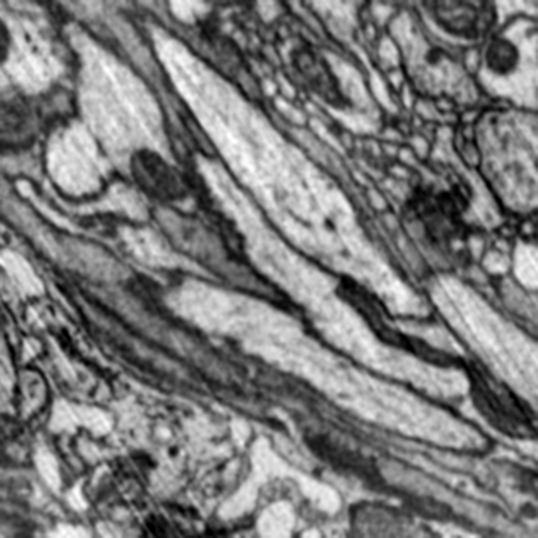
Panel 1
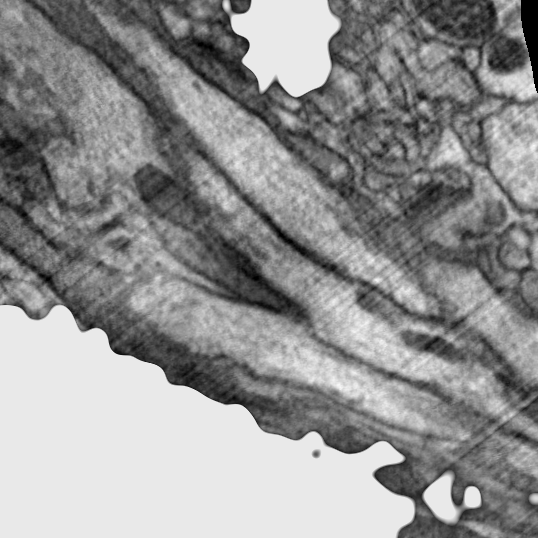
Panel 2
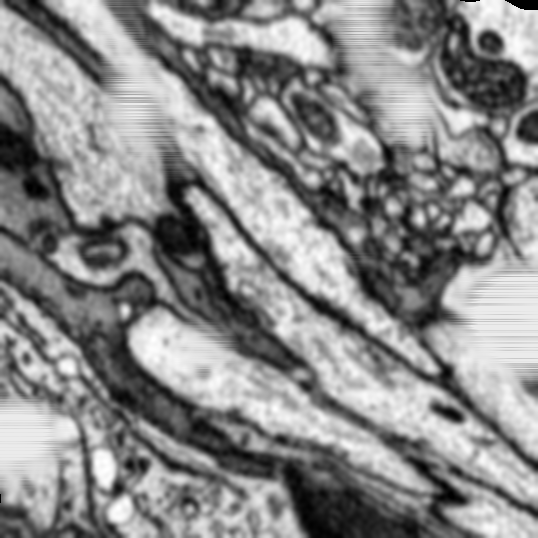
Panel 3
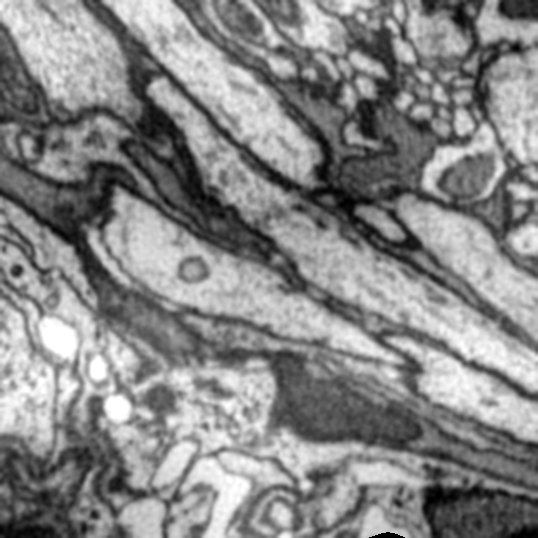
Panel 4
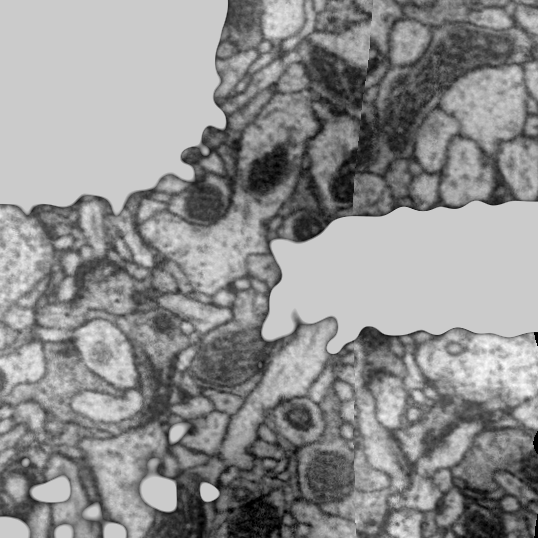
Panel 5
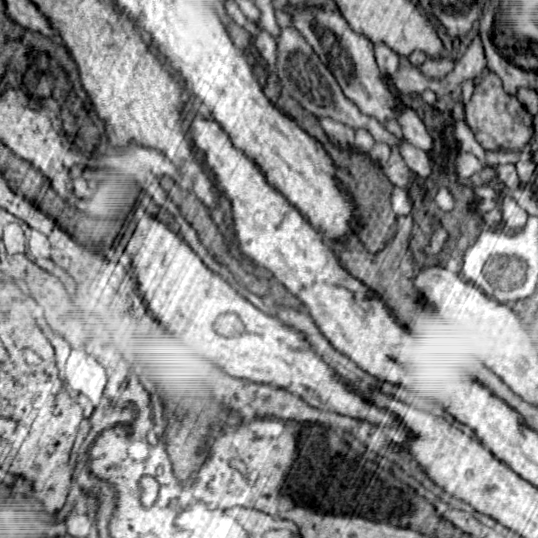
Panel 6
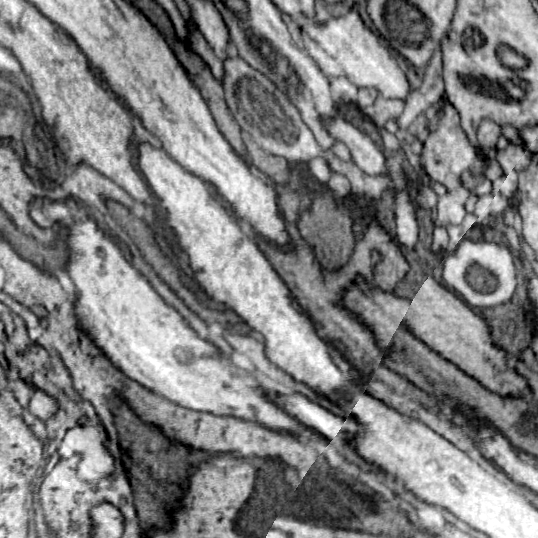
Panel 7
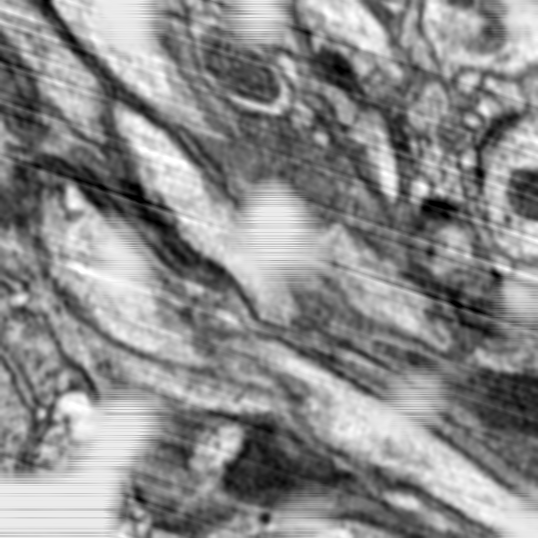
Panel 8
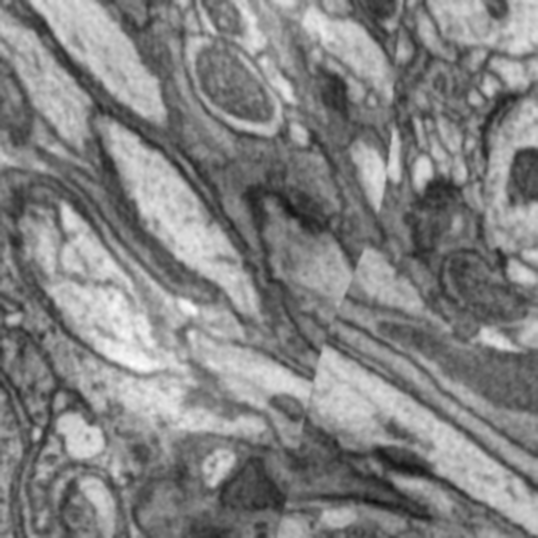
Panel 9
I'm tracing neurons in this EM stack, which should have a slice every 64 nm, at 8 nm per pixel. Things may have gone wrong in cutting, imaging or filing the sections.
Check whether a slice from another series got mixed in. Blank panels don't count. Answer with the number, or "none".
5

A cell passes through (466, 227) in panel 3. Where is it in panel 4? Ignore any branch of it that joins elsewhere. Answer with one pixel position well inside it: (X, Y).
(464, 97)

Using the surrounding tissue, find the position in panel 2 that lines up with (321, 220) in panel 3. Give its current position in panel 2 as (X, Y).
(299, 160)

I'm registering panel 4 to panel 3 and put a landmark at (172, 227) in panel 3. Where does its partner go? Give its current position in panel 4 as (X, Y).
(152, 129)

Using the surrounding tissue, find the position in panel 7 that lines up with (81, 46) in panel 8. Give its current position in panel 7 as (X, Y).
(103, 82)

